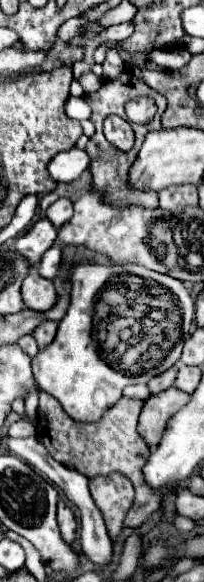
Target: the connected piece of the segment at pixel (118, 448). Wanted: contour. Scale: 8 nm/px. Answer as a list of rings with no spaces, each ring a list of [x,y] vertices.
[[[41,391],[39,393],[39,413],[37,413],[37,439],[45,445],[47,453],[55,461],[59,461],[65,467],[75,469],[75,471],[79,471],[87,477],[121,473],[133,483],[135,499],[133,499],[133,505],[127,511],[125,521],[123,521],[123,525],[131,527],[131,529],[141,527],[161,507],[161,497],[155,495],[153,491],[149,491],[147,483],[145,483],[145,491],[143,491],[141,467],[149,459],[149,445],[137,433],[137,423],[139,423],[141,409],[143,409],[141,399],[121,397],[115,403],[115,407],[111,407],[103,415],[101,421],[97,421],[97,423],[77,423],[65,413],[61,403],[53,395]]]

